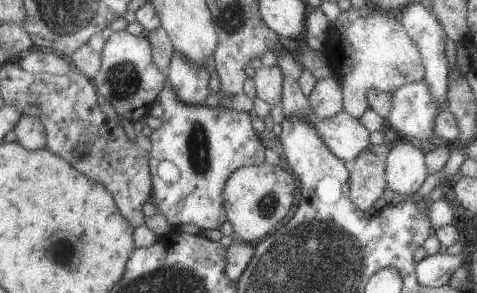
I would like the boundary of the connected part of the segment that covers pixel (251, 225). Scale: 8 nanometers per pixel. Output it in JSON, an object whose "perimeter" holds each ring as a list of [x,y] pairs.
{"perimeter":[[[263,162],[260,165],[236,169],[222,191],[226,217],[233,227],[236,239],[257,244],[265,238],[294,205],[294,175],[285,164],[274,165]]]}

